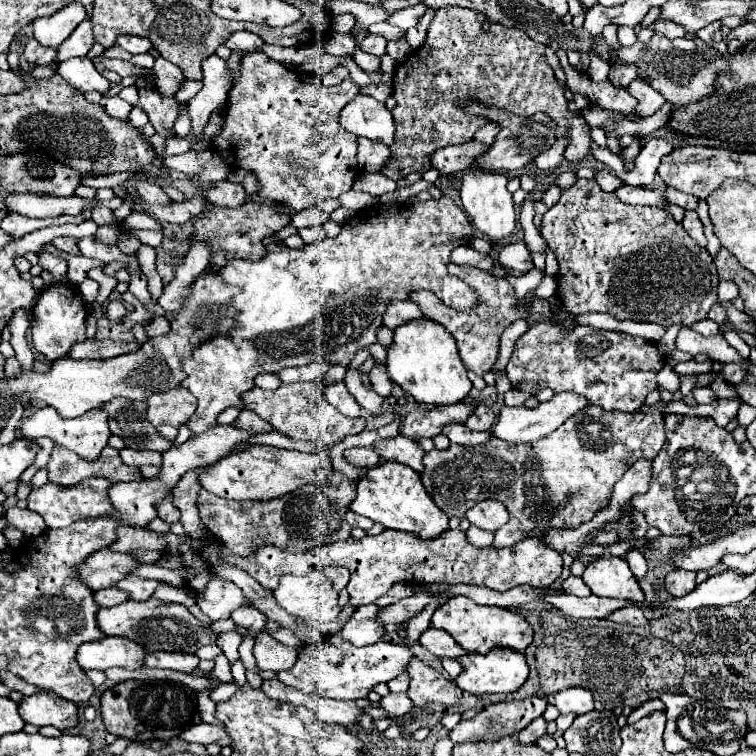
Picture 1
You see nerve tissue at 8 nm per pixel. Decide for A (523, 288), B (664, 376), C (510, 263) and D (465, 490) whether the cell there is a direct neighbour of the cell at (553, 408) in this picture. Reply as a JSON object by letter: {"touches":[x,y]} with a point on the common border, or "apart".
{"A":"apart","B":"apart","C":"apart","D":{"touches":[542,436]}}

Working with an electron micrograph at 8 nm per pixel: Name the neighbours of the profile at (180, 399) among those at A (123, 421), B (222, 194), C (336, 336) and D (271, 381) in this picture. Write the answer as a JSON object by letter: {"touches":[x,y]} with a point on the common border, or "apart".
{"A":{"touches":[147,419]},"B":"apart","C":{"touches":[195,398]},"D":"apart"}

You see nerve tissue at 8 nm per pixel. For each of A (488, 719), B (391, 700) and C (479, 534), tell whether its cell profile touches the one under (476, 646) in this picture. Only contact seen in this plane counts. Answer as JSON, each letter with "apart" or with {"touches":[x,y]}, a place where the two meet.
{"A":"apart","B":"apart","C":"apart"}

